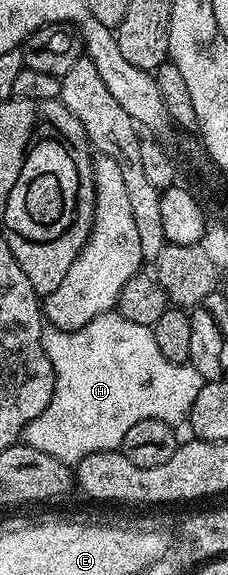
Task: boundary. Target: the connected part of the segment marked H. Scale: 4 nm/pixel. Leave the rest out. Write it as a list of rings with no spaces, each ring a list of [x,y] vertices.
[[[117,311],[102,313],[79,329],[47,328],[42,335],[42,346],[54,368],[54,394],[48,403],[48,407],[41,415],[36,419],[32,419],[32,423],[28,423],[24,441],[25,444],[36,447],[36,451],[44,451],[48,455],[52,455],[52,459],[60,459],[65,465],[71,467],[77,466],[78,462],[83,461],[88,453],[109,453],[117,450],[121,446],[124,435],[128,435],[128,430],[131,429],[133,424],[138,423],[140,419],[160,419],[169,425],[181,426],[181,421],[183,424],[189,418],[192,411],[192,403],[196,403],[196,395],[200,395],[200,387],[204,383],[200,371],[193,369],[189,363],[185,365],[172,363],[168,359],[164,359],[164,355],[160,355],[160,347],[156,347],[154,330],[151,326],[132,323],[132,319],[124,319]]]

